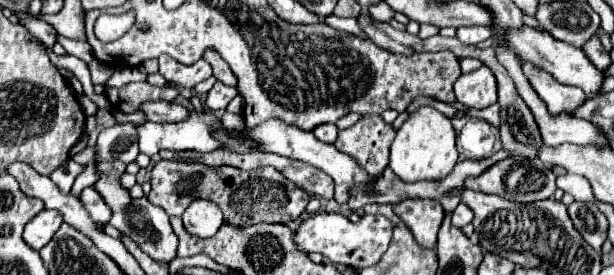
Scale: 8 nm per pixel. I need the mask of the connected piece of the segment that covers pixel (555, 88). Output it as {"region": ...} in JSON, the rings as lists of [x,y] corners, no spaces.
{"region":[[[522,63],[522,71],[528,77],[528,81],[532,83],[534,91],[544,99],[544,103],[548,105],[548,111],[552,115],[562,113],[562,111],[572,113],[586,99],[582,89],[554,81],[554,77],[550,73],[538,69],[532,63]]]}

